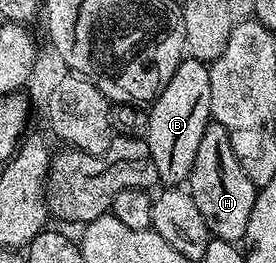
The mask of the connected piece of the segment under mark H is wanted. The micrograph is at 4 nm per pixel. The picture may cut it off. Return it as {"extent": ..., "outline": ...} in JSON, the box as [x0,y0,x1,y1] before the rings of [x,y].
{"extent":[187,123,258,242],"outline":[[[210,123],[203,131],[199,151],[195,151],[195,163],[187,182],[187,191],[195,199],[195,207],[199,207],[199,215],[203,215],[210,234],[224,241],[244,242],[257,190],[258,186],[247,179],[247,171],[239,167],[239,159],[235,159],[235,151],[231,151],[231,139],[227,139],[227,131],[222,125]]]}

